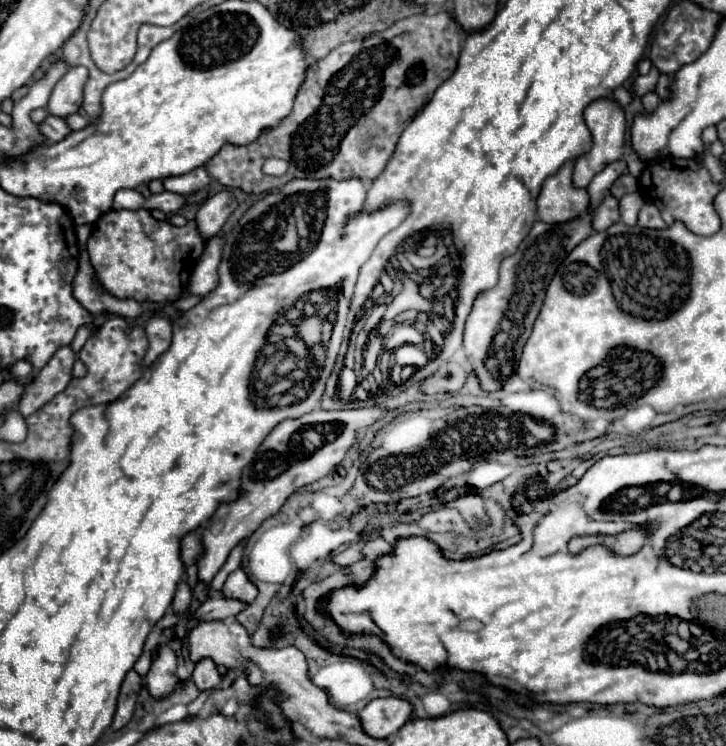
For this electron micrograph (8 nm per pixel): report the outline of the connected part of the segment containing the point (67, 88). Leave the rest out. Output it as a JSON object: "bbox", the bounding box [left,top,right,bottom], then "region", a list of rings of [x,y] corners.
{"bbox":[47,65,87,119],"region":[[[81,65],[71,67],[67,71],[67,75],[55,85],[55,89],[49,97],[47,111],[55,117],[61,117],[61,119],[77,113],[83,105],[85,81],[87,81],[87,69]]]}

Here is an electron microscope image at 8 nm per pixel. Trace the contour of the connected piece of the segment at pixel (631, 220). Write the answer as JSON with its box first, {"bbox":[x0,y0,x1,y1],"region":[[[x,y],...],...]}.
{"bbox":[619,197,645,227],"region":[[[623,197],[619,201],[619,211],[621,211],[621,221],[629,227],[637,225],[637,215],[639,215],[639,209],[643,207],[645,199],[627,199]]]}

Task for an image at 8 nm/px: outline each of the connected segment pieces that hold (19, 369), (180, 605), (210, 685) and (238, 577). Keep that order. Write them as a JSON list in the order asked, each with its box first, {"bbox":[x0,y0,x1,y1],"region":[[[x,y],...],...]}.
[{"bbox":[11,361,33,383],"region":[[[19,361],[19,365],[13,365],[13,369],[11,369],[11,375],[21,383],[27,383],[31,379],[31,373],[33,373],[33,369],[31,369],[31,365],[27,365],[27,361]]]},{"bbox":[173,579,191,613],"region":[[[183,579],[177,587],[177,593],[175,593],[175,599],[173,599],[173,609],[177,613],[183,613],[189,607],[189,603],[191,603],[191,591],[189,591],[185,579]]]},{"bbox":[193,657,221,691],"region":[[[209,657],[197,661],[195,671],[193,671],[193,683],[199,687],[199,691],[221,687],[221,677],[217,673],[217,667]]]},{"bbox":[221,567,257,603],"region":[[[239,567],[237,571],[233,571],[233,573],[227,577],[221,595],[223,595],[223,597],[235,597],[235,599],[241,599],[241,601],[251,603],[251,601],[257,597],[257,587],[255,587],[255,583],[251,581],[251,577],[247,575],[247,571]]]}]

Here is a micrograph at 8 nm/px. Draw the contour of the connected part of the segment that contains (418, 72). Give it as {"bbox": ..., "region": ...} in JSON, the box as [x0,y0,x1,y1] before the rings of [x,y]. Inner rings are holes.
{"bbox":[205,11,461,195],"region":[[[445,11],[437,15],[411,15],[381,33],[371,33],[367,37],[347,41],[309,67],[305,83],[295,97],[293,111],[275,129],[269,129],[269,139],[255,141],[247,147],[223,145],[223,149],[215,157],[211,157],[205,167],[211,177],[225,187],[243,189],[245,193],[255,195],[279,191],[285,183],[293,179],[331,177],[337,181],[361,179],[369,183],[385,169],[403,129],[421,111],[421,107],[431,101],[435,89],[451,77],[457,67],[459,49],[461,35],[455,29],[455,21]],[[271,157],[289,163],[285,175],[273,177],[263,173],[263,163]]]}

